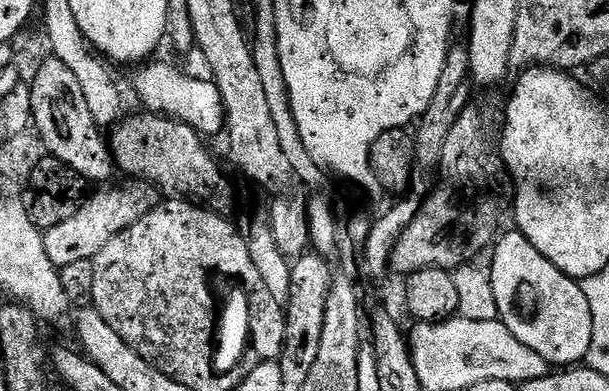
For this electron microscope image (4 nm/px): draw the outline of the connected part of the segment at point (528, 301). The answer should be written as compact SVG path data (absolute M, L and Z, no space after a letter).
M513 233L502 239L491 252L490 266L500 322L508 326L510 333L514 333L522 345L530 345L530 349L550 365L576 365L587 360L592 318L590 301L586 301L586 293L582 293L579 282L563 275L554 264L546 261L526 236Z

